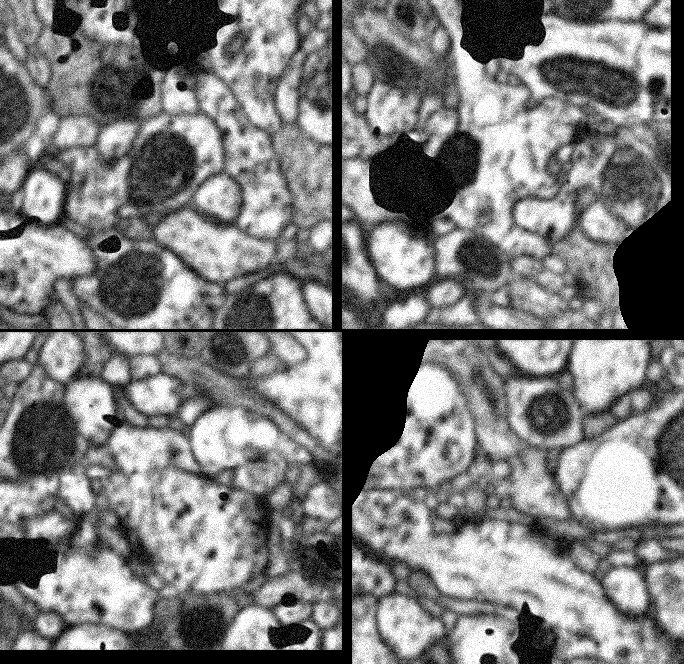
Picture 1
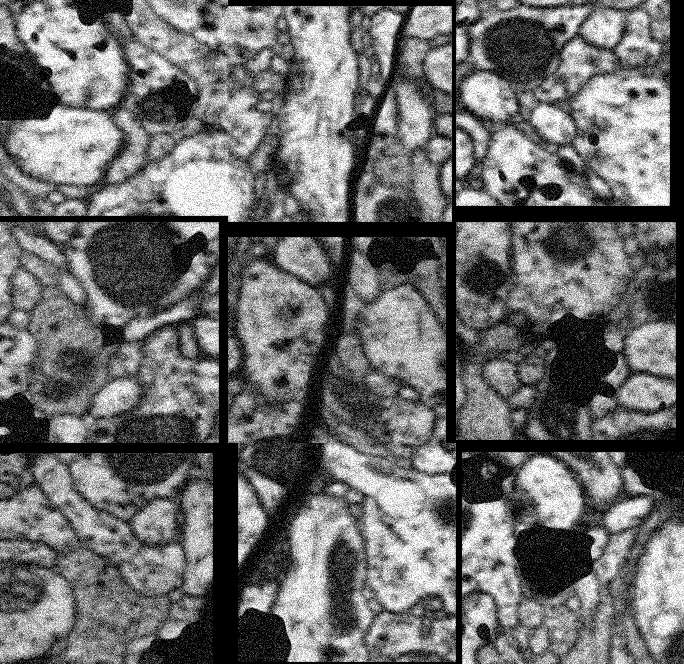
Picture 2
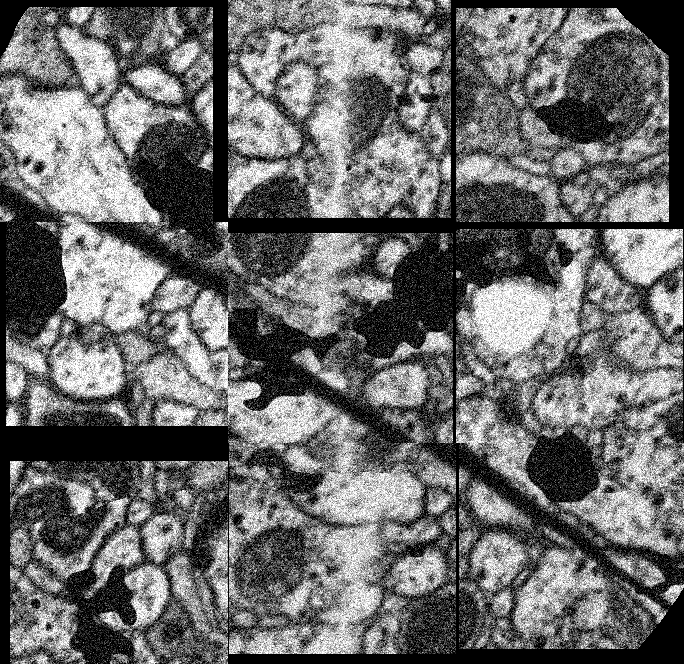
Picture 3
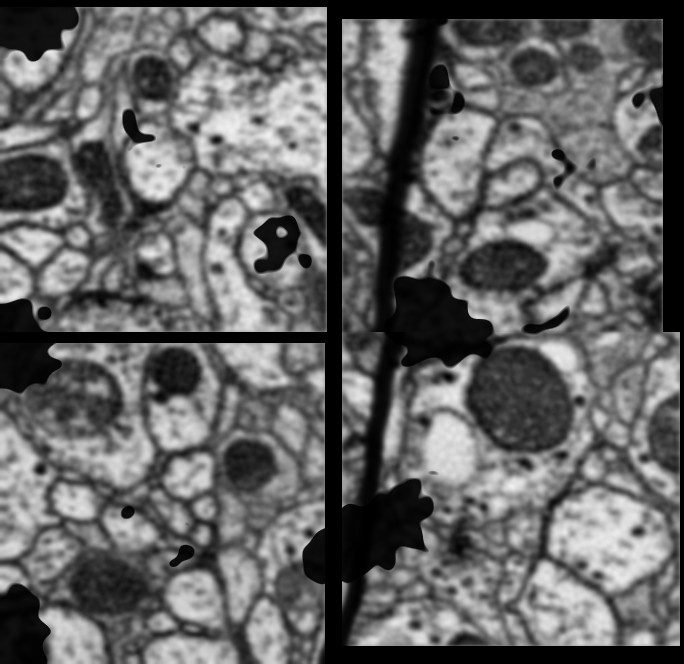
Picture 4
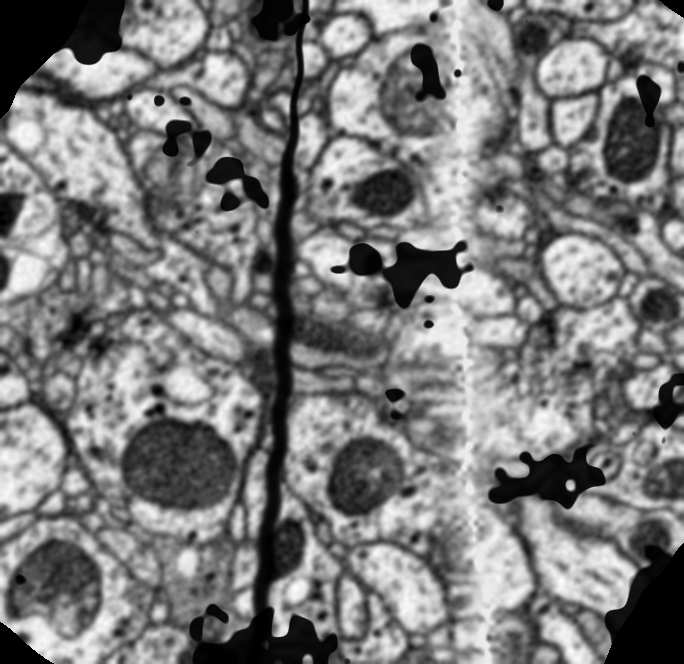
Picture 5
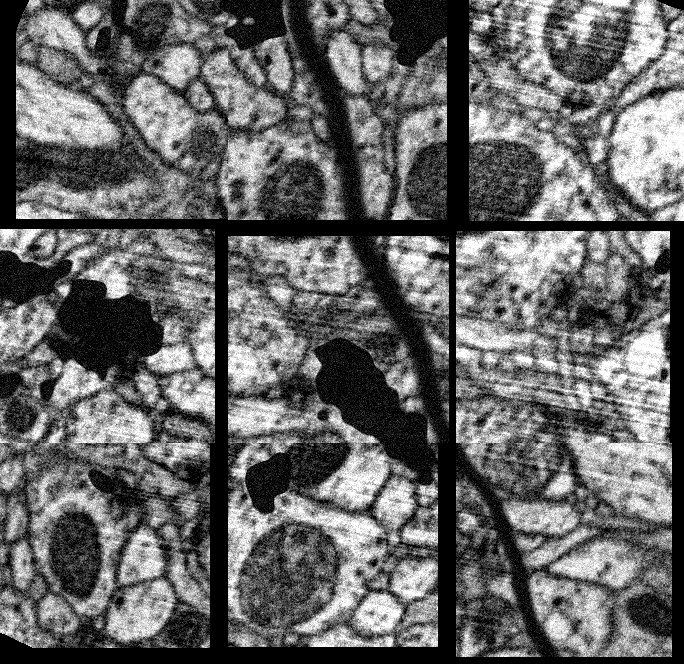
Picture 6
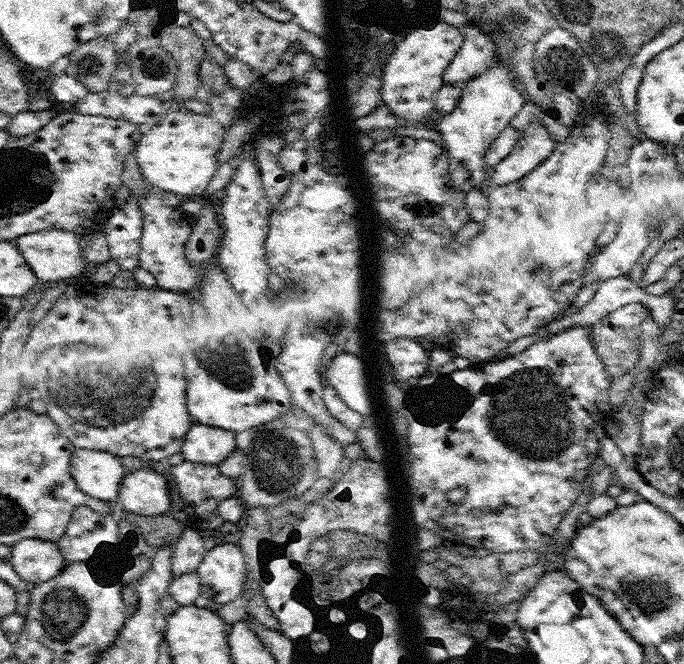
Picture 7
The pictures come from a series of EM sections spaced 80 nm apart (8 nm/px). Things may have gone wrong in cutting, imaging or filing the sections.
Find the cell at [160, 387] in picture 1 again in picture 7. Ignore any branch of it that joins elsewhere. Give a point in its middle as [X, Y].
[206, 445]

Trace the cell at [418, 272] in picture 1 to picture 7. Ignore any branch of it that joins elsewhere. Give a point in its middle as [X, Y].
[179, 154]

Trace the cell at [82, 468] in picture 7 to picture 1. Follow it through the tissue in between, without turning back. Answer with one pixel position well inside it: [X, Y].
[75, 489]

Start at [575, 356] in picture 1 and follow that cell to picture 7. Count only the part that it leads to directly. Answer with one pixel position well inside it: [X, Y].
[645, 567]

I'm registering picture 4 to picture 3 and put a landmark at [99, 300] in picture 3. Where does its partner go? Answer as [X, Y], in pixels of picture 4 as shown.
[209, 135]

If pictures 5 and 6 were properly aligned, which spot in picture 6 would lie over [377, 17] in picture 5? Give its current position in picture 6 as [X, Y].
[353, 635]

